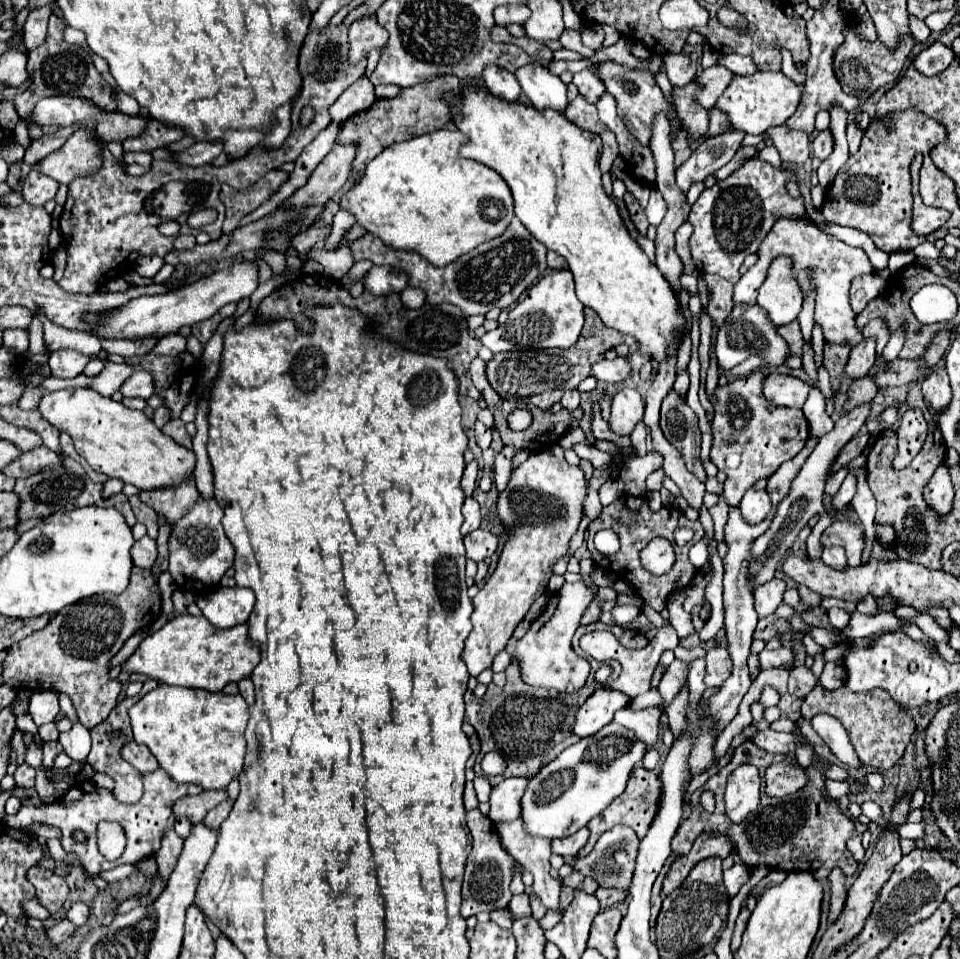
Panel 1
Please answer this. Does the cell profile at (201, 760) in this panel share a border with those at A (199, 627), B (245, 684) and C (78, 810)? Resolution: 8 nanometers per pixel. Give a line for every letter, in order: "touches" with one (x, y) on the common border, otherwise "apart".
A: touches (190, 687)
B: touches (244, 700)
C: touches (169, 776)

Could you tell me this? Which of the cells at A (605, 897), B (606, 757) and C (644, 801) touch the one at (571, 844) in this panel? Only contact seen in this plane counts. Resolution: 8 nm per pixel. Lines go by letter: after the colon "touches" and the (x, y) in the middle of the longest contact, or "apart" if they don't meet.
A: apart
B: touches (569, 834)
C: touches (587, 840)

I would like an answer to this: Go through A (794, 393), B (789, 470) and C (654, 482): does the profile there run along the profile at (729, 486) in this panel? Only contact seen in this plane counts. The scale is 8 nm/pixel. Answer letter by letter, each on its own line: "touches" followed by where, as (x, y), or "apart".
A: touches (773, 402)
B: touches (789, 460)
C: apart

